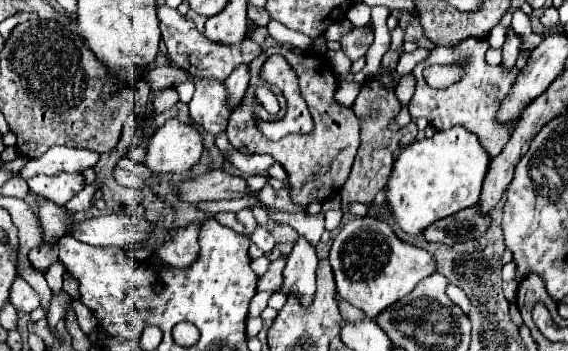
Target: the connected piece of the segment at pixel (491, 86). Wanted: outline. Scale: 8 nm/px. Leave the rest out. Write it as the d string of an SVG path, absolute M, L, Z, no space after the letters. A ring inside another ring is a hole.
M467 39L467 41L459 43L457 47L433 47L429 51L429 57L413 69L415 93L409 101L409 113L413 119L419 119L419 117L429 119L429 123L435 129L451 129L455 125L465 127L467 131L475 133L479 137L479 143L485 147L485 151L491 157L495 157L503 149L503 143L507 143L513 127L517 125L517 121L515 121L515 123L511 123L511 127L499 127L499 123L495 123L495 111L499 109L503 95L507 95L507 91L511 89L511 79L515 79L515 73L519 73L519 71L513 69L511 73L505 73L499 65L497 67L487 65L485 63L487 47L489 47L489 43L485 39ZM431 63L461 65L465 69L465 73L457 83L453 83L445 89L433 89L423 79L423 69Z

